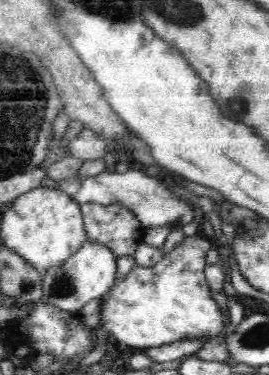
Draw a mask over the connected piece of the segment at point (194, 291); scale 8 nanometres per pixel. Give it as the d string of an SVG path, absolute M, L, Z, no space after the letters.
M189 236L175 250L152 267L134 265L125 280L115 282L103 300L101 320L107 318L107 332L128 346L157 346L191 337L215 338L224 327L224 312L211 297L203 270L205 254L211 248L207 238Z

